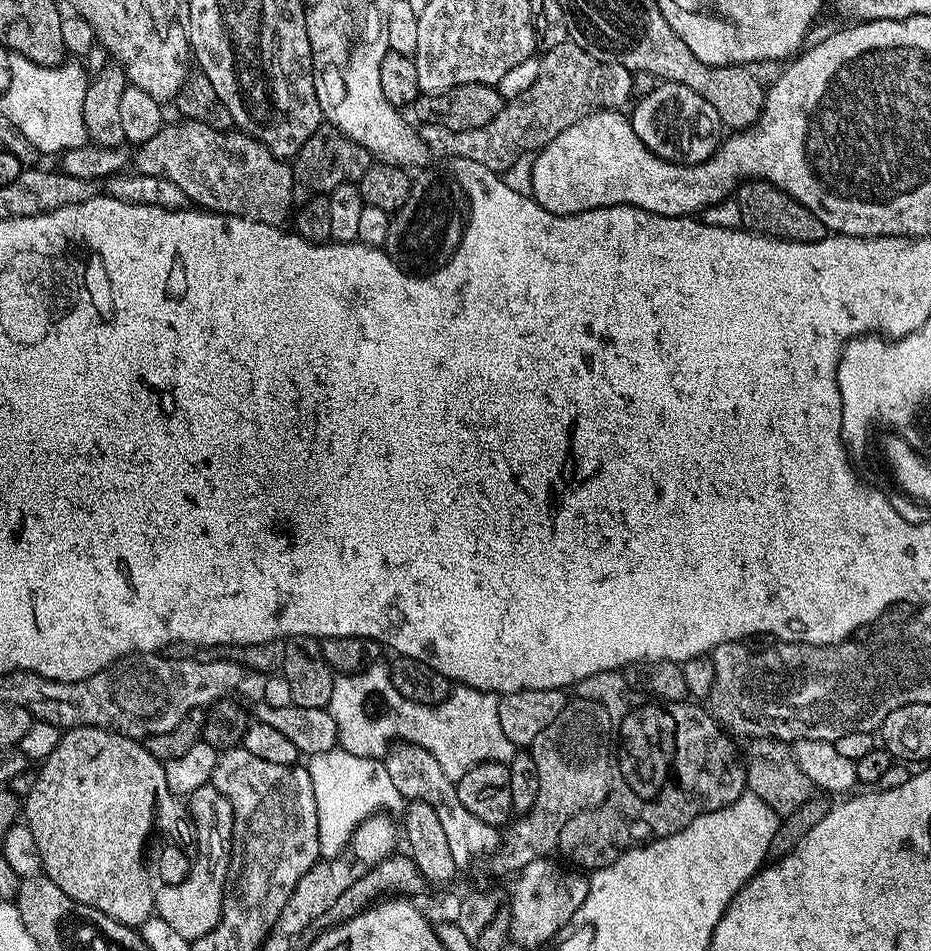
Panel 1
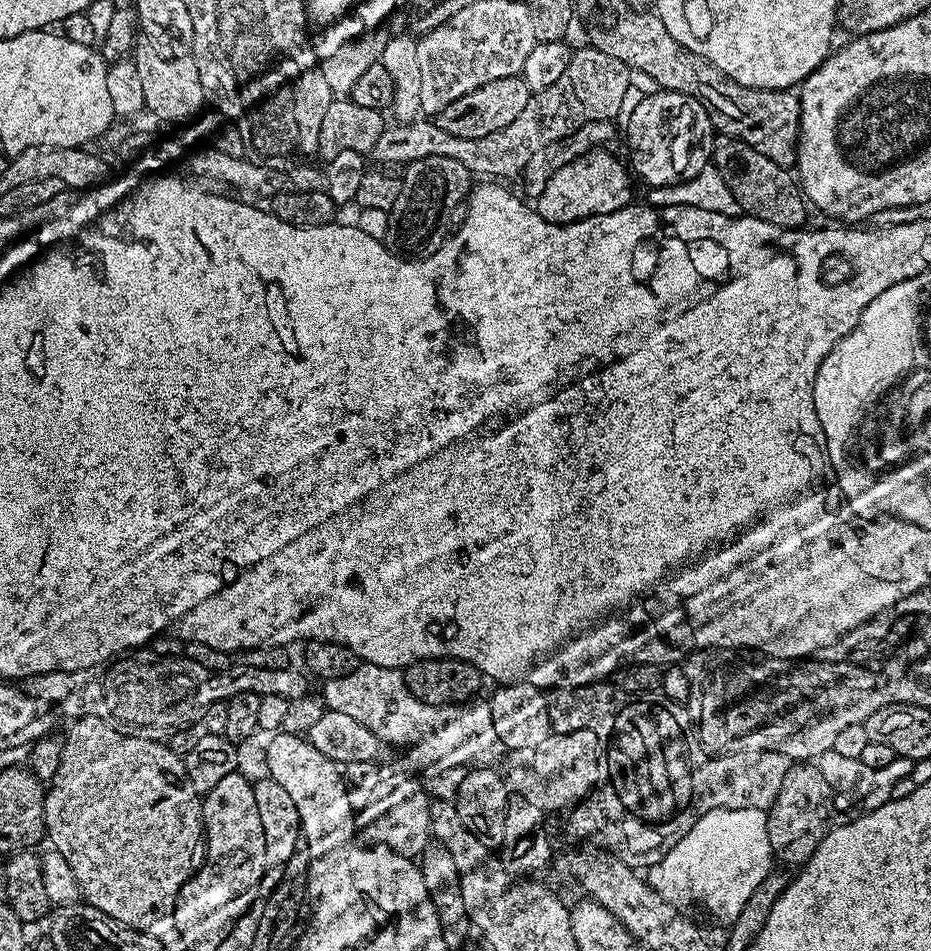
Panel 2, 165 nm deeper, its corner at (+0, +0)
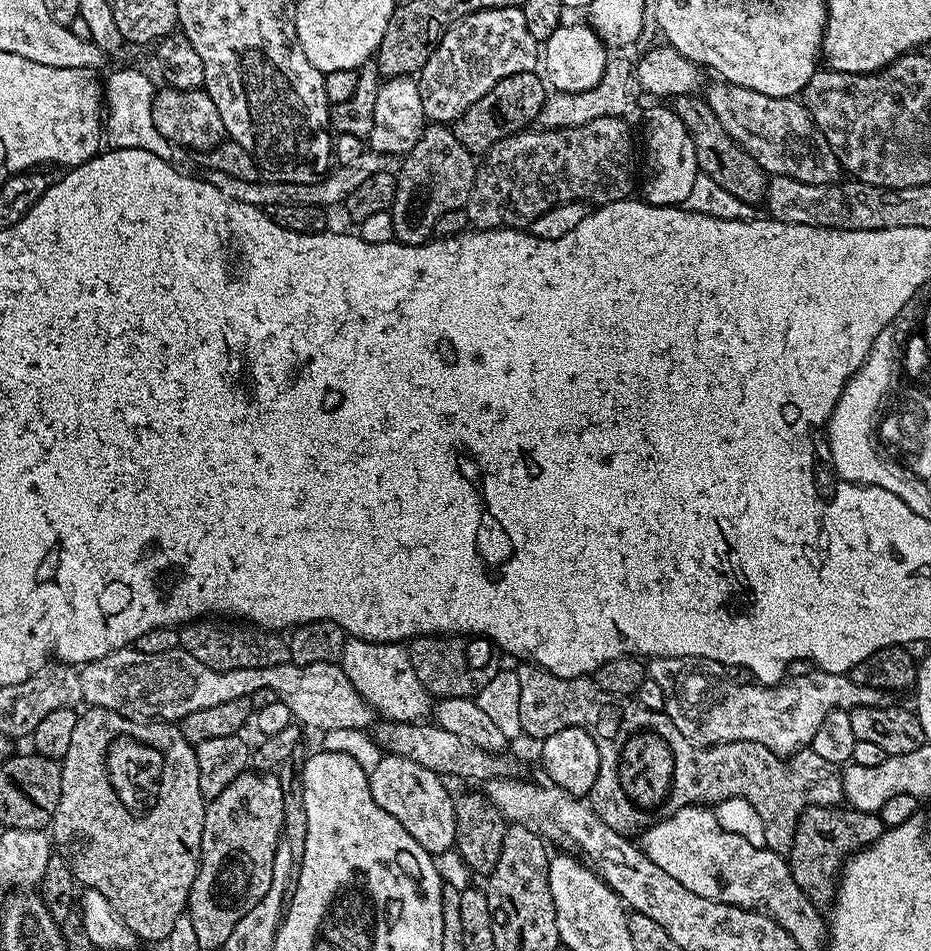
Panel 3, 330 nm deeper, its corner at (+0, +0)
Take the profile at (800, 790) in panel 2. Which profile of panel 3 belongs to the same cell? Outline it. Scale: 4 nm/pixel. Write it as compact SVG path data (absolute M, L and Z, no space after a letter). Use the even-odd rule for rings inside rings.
M814 806L800 816L792 849L786 854L798 890L824 910L836 899L836 885L842 875L842 865L849 856L868 848L884 833L885 824L874 812L859 812L851 806Z

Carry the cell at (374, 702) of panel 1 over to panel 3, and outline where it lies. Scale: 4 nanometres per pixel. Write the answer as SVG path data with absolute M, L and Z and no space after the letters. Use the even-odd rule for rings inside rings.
M345 639L342 667L346 678L354 682L354 690L362 694L373 713L380 715L381 712L385 721L420 722L429 715L429 694L422 682L418 682L418 674L414 674L410 654L403 643L379 644L369 640Z

